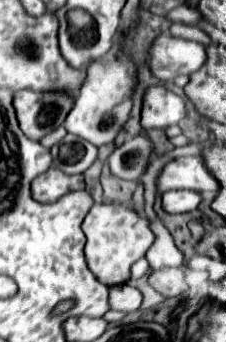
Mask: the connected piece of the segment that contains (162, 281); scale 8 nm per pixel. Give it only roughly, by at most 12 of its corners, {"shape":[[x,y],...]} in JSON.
{"shape":[[182,269],[152,271],[150,285],[164,297],[188,289]]}

